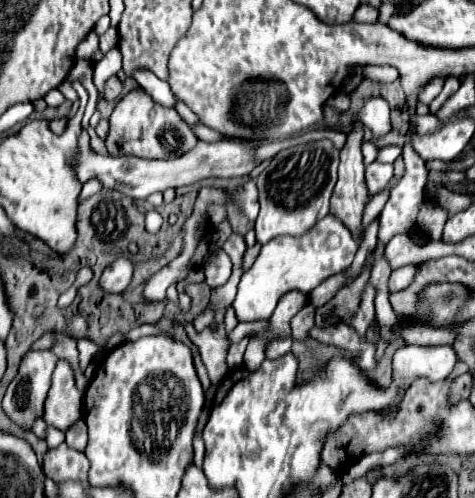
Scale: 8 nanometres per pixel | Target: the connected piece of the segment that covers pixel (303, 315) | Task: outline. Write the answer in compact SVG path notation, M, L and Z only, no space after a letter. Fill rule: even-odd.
M306 304L306 306L292 318L290 326L292 326L292 338L294 338L294 340L298 340L298 342L310 340L310 330L316 326L314 314L316 314L314 306L312 306L312 304Z

